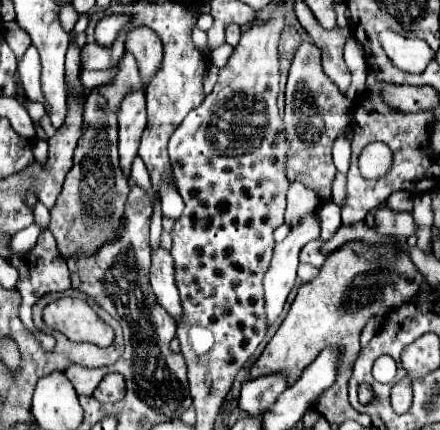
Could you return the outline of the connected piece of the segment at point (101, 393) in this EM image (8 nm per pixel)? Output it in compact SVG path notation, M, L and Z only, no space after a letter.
M107 374L101 384L95 388L93 392L93 398L97 398L99 402L107 404L107 402L115 402L115 400L121 400L123 398L123 378L117 376L117 374Z

